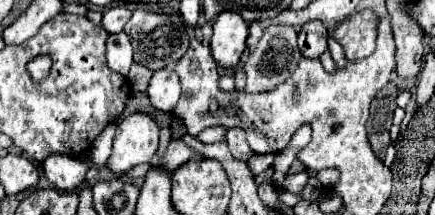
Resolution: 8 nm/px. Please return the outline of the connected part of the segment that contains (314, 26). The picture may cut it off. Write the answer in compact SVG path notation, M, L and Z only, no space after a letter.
M308 21L298 35L298 47L304 57L314 59L314 57L320 57L328 49L326 39L328 39L328 29L324 27L324 23Z

